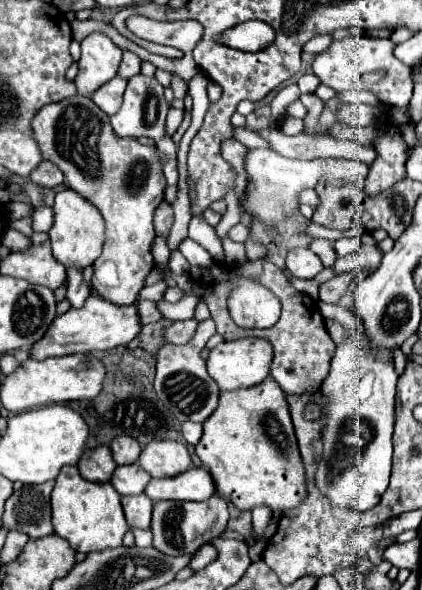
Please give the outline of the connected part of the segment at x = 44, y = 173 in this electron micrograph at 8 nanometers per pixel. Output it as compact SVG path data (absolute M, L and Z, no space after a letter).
M43 160L29 176L31 182L39 184L39 186L47 186L47 188L53 188L53 186L59 186L65 182L65 176L63 172L49 160Z

